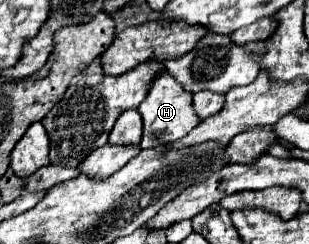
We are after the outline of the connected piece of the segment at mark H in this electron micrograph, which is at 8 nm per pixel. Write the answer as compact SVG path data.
M160 73L152 87L148 97L142 101L142 105L138 107L142 121L144 121L144 135L140 141L142 149L150 149L150 147L158 147L158 145L168 145L174 143L182 137L186 137L202 119L194 113L192 107L192 93L186 91L170 73Z

